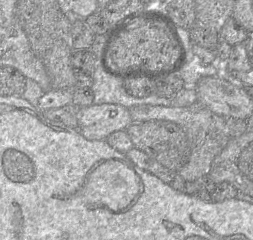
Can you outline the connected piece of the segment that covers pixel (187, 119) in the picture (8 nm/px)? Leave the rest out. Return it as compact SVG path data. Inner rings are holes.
M194 103L185 107L136 105L129 108L129 112L133 122L164 120L173 122L184 130L190 143L190 156L188 161L177 173L185 181L195 181L200 177L207 176L211 169L212 162L230 140L230 132L226 125L225 118L215 114L200 103Z

